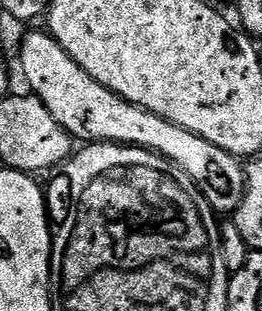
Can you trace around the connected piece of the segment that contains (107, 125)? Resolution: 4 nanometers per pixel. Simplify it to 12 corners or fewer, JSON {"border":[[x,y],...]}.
{"border":[[48,32],[18,62],[82,144],[164,156],[219,215],[244,200],[239,159],[92,80]]}

